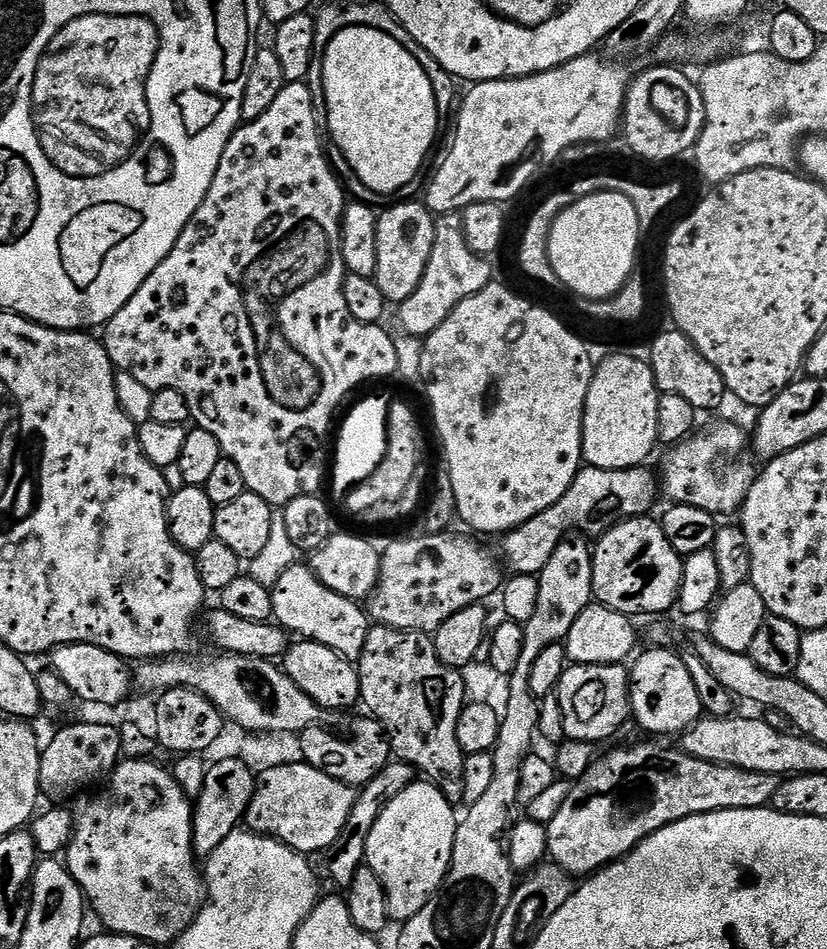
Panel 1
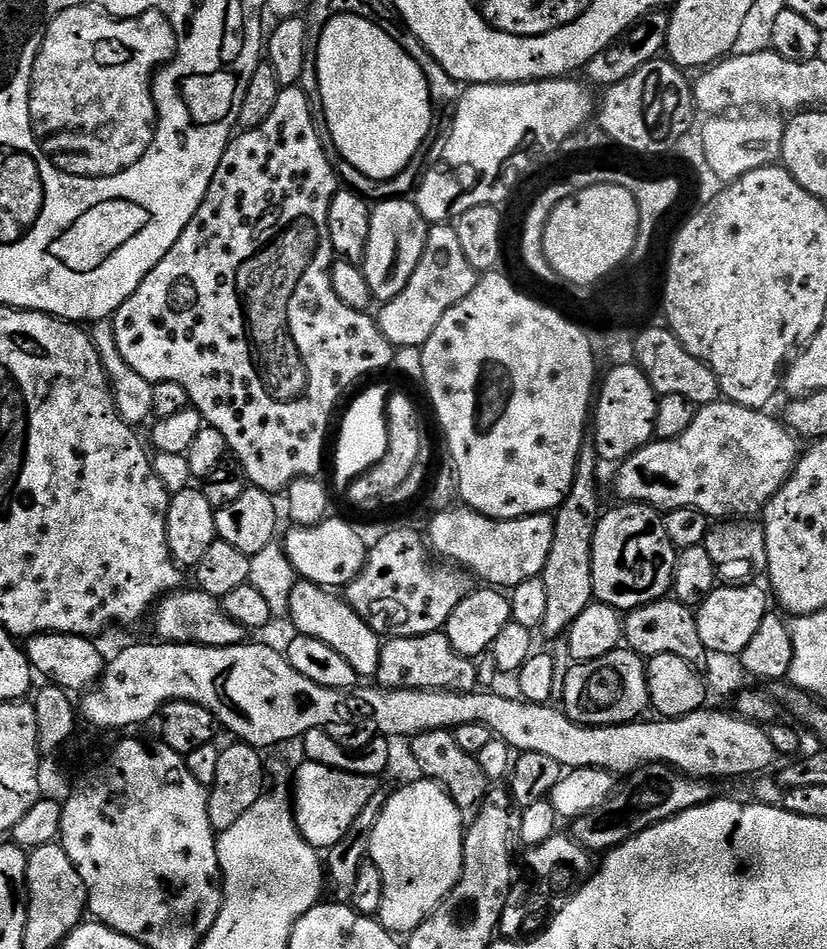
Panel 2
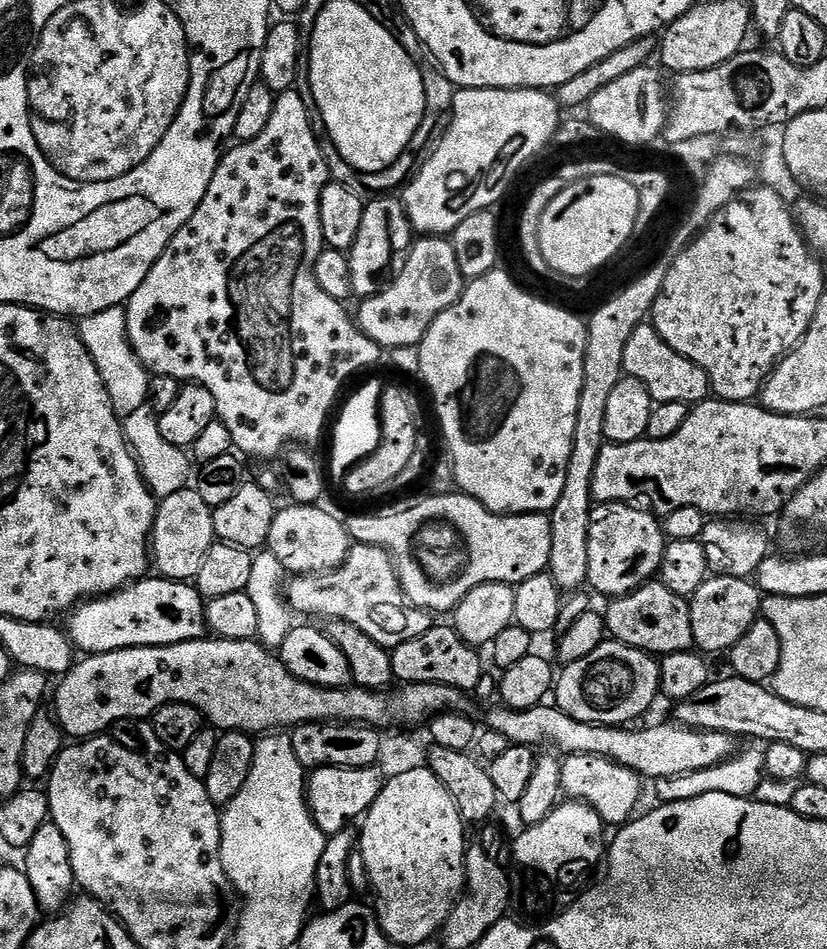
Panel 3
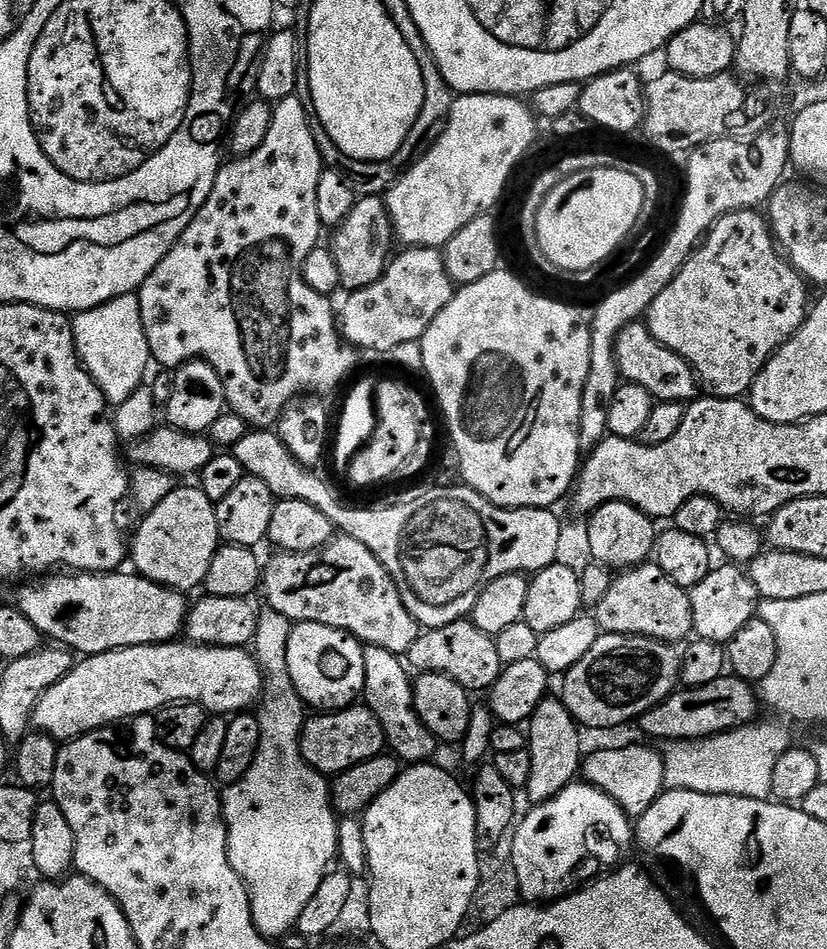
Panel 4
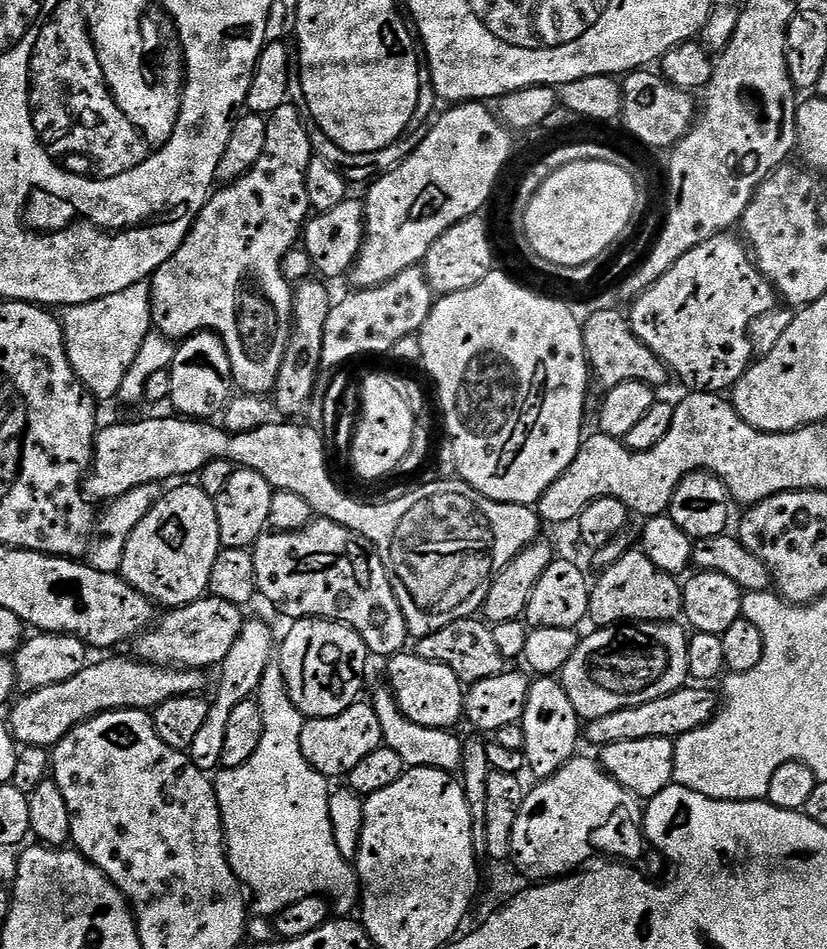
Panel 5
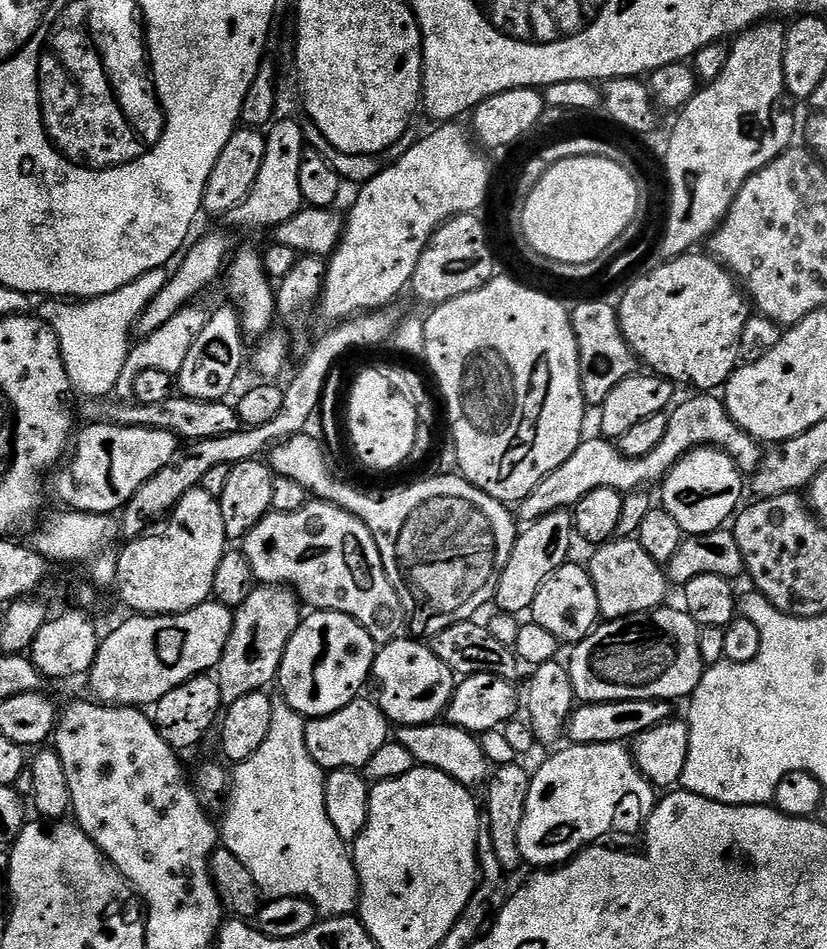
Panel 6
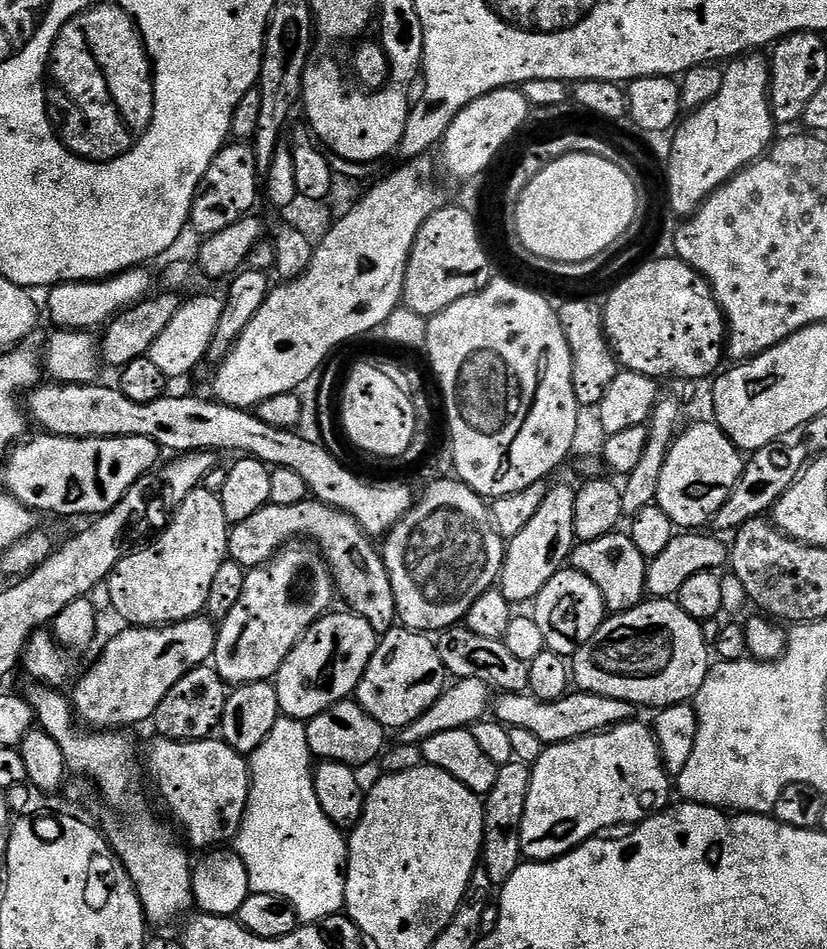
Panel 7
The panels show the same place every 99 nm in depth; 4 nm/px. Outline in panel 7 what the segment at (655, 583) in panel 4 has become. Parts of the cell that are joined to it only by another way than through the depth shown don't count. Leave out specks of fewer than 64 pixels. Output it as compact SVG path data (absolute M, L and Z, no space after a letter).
M617 530L602 538L577 543L570 557L571 567L586 574L604 599L604 607L609 613L625 612L644 603L648 590L648 560L634 546L631 536L624 536Z

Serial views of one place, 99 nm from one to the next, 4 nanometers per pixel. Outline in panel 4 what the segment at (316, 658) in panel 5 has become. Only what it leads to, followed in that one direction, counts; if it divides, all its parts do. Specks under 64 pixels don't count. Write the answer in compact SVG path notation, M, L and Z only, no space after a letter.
M314 622L296 624L286 646L286 666L290 666L292 685L305 705L312 710L338 712L357 703L366 678L364 650L361 641L341 628Z

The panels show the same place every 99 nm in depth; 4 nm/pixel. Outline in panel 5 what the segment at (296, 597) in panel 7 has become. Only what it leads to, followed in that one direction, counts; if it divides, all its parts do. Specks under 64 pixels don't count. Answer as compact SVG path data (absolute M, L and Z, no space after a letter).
M245 619L242 630L238 634L238 642L230 646L230 654L226 654L224 663L219 665L220 689L216 692L216 697L211 697L206 723L198 729L198 735L194 742L186 749L188 757L198 766L198 770L209 774L215 773L222 765L222 745L226 743L226 726L228 725L230 714L234 711L234 706L238 702L249 699L255 693L260 679L264 673L264 665L269 663L270 655L274 652L274 640L272 644L272 632L260 620Z

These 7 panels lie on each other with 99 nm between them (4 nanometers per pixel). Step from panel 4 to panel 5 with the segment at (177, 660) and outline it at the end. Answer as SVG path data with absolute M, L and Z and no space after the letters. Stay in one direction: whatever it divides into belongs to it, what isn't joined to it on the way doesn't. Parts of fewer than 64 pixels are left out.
M116 656L113 660L100 660L97 664L95 661L66 682L51 684L37 692L21 695L21 700L13 706L12 716L10 715L10 727L17 745L29 744L51 749L63 741L71 728L77 728L92 716L101 716L104 712L115 712L122 708L154 710L175 696L190 696L205 691L203 671L146 664L139 658L131 659Z

